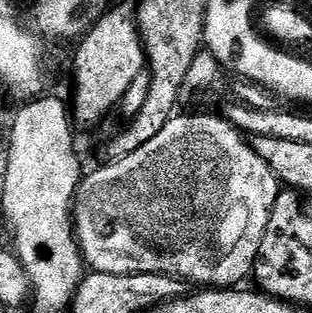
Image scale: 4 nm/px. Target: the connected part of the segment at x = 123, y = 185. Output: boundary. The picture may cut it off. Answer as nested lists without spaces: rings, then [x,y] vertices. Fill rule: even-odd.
[[[181,114],[173,115],[170,122],[166,122],[166,126],[162,126],[162,131],[151,140],[146,142],[146,146],[142,146],[142,150],[134,150],[134,154],[130,154],[126,158],[115,162],[105,163],[105,168],[100,168],[97,172],[92,172],[83,177],[80,182],[80,187],[76,189],[76,198],[74,201],[74,211],[72,214],[72,222],[74,225],[74,231],[76,233],[76,242],[80,246],[80,255],[83,256],[85,265],[93,272],[101,272],[102,274],[160,274],[162,276],[176,276],[177,279],[185,282],[191,282],[200,284],[196,286],[203,286],[208,290],[228,290],[233,286],[240,286],[244,279],[249,279],[252,276],[252,265],[255,264],[258,258],[258,246],[262,242],[262,238],[266,234],[266,222],[270,222],[270,214],[272,213],[272,207],[274,202],[278,198],[278,194],[282,191],[282,185],[277,180],[276,175],[266,166],[262,158],[258,158],[258,154],[252,149],[249,141],[245,139],[242,133],[237,129],[233,128],[228,123],[227,119],[220,118],[218,120],[214,116],[180,116]]]

